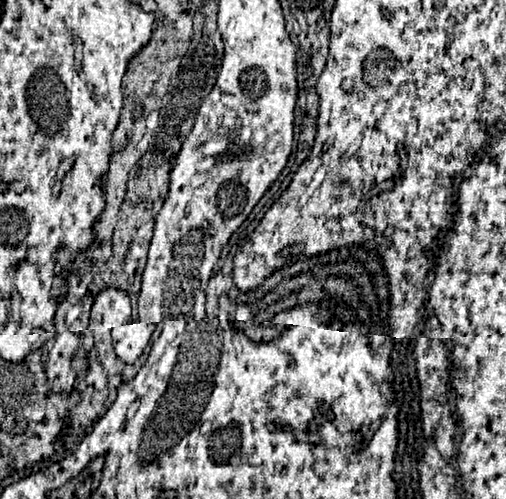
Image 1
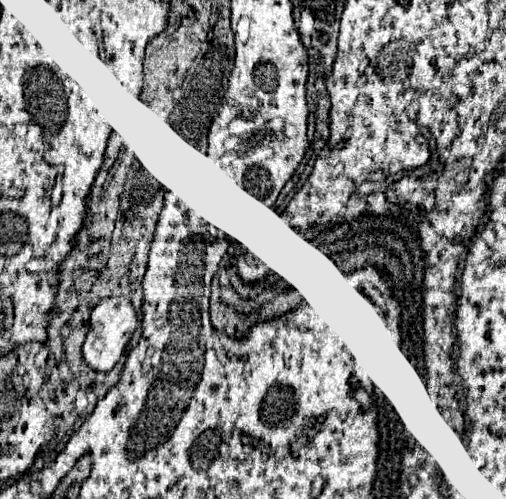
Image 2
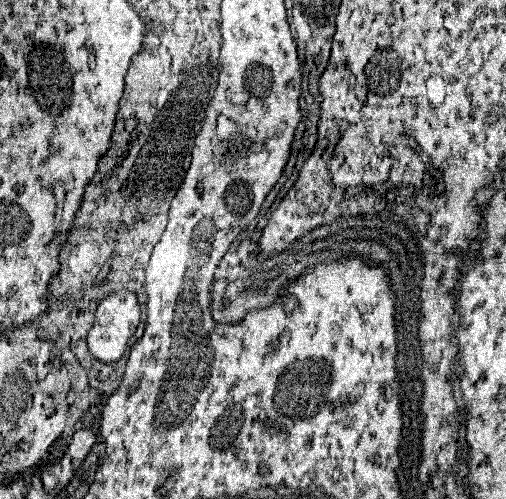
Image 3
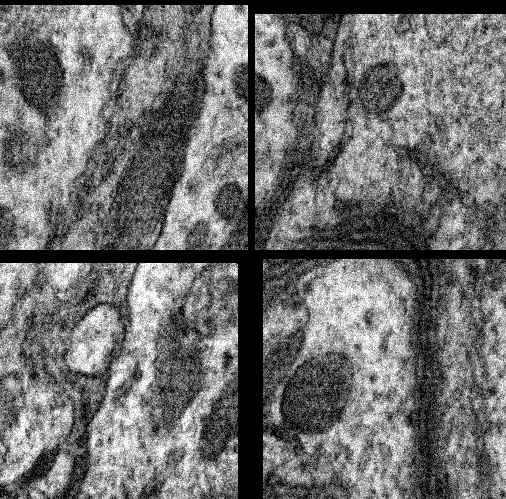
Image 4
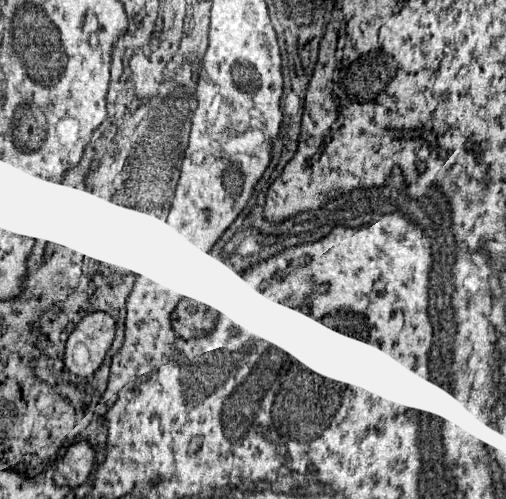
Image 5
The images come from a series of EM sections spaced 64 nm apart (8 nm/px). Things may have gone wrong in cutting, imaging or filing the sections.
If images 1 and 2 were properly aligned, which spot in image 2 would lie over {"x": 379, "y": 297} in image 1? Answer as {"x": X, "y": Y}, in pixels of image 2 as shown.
{"x": 404, "y": 285}

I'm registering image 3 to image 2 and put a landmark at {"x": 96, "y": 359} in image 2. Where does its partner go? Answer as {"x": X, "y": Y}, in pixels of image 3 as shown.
{"x": 106, "y": 349}

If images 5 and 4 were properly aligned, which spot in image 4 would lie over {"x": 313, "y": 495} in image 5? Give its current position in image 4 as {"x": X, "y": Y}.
{"x": 325, "y": 487}

